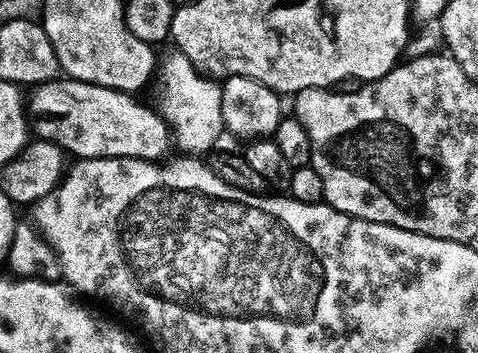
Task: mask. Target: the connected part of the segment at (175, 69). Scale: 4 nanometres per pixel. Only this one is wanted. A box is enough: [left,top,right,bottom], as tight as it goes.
[154,51,225,155]

